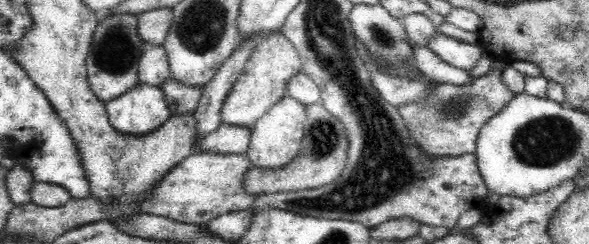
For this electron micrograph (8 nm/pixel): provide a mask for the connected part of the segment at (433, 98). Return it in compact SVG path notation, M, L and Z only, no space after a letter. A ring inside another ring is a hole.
M501 72L488 73L476 77L469 85L464 86L434 83L427 99L401 106L399 111L411 132L411 137L429 156L474 153L480 129L514 96L500 81L500 74Z

